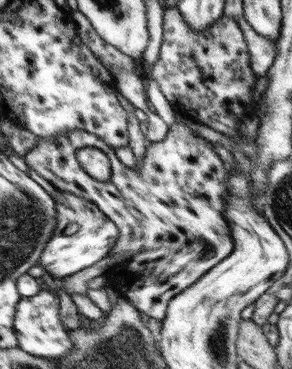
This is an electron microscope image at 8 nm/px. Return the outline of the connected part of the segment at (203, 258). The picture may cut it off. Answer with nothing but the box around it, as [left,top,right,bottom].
[22,122,234,321]

